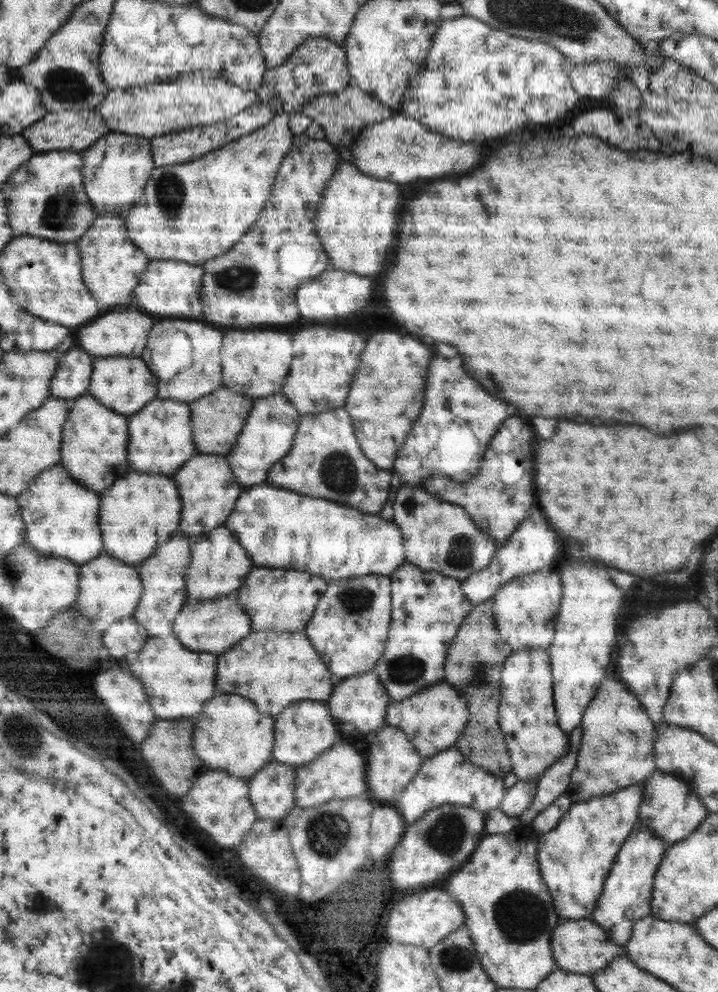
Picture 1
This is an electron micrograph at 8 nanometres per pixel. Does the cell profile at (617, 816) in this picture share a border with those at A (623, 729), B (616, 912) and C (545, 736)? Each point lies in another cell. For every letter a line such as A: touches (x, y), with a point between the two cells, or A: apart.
A: touches (607, 792)
B: touches (610, 867)
C: apart

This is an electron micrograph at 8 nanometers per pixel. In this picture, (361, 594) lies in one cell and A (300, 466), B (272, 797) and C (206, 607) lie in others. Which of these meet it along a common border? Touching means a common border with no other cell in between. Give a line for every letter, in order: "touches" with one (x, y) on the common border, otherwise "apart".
A: apart
B: apart
C: apart

